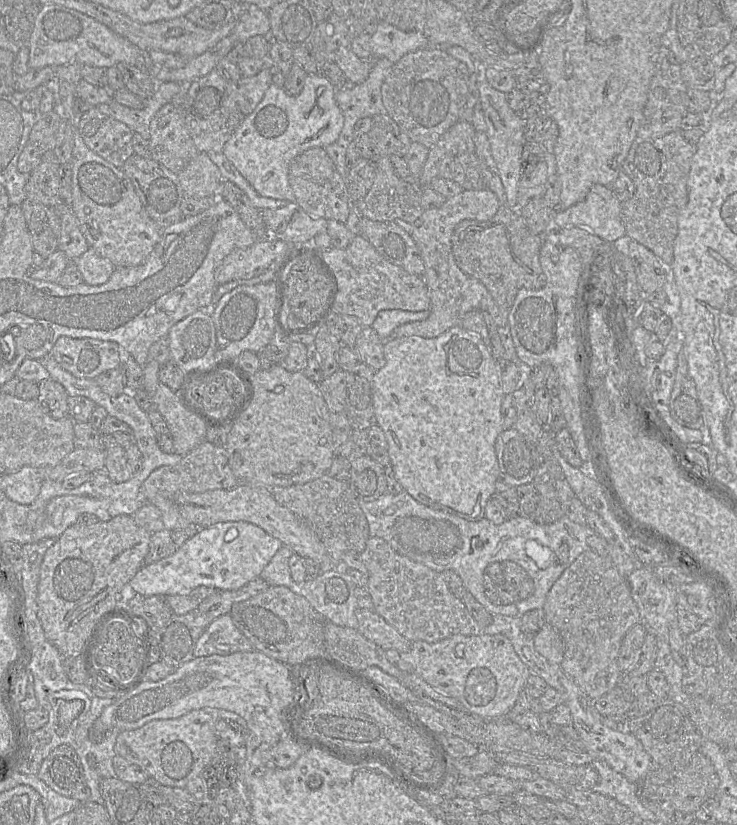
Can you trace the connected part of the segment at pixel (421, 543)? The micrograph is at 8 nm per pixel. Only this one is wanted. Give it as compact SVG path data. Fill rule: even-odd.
M406 491L399 494L385 493L373 501L359 501L365 514L370 535L384 539L396 552L441 573L444 570L455 571L463 581L467 591L482 604L487 611L494 614L520 616L529 610L542 610L547 593L561 576L563 571L584 551L590 549L587 537L594 531L588 525L580 525L567 516L551 524L538 524L523 514L507 518L501 524L494 524L487 518L466 520L455 515L431 509L410 496ZM513 561L523 567L534 581L534 592L527 599L518 599L516 603L502 605L488 599L484 593L483 575L485 568L492 562Z

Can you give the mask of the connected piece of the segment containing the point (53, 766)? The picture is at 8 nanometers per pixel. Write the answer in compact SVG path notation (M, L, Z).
M65 744L53 749L42 761L37 777L56 793L69 797L77 784L85 784L85 774L75 750Z

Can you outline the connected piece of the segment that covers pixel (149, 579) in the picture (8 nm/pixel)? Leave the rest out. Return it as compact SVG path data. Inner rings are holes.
M243 521L217 523L200 528L168 557L143 565L128 585L135 594L163 597L186 594L199 586L237 590L260 577L262 570L283 546L280 540L254 524Z

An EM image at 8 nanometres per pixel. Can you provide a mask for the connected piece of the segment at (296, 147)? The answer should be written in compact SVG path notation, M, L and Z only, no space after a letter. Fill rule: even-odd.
M307 74L298 95L289 95L284 88L272 83L261 102L225 143L222 153L259 195L294 202L288 182L292 160L309 148L325 148L333 144L343 124L344 117L336 101L334 85L323 76Z

